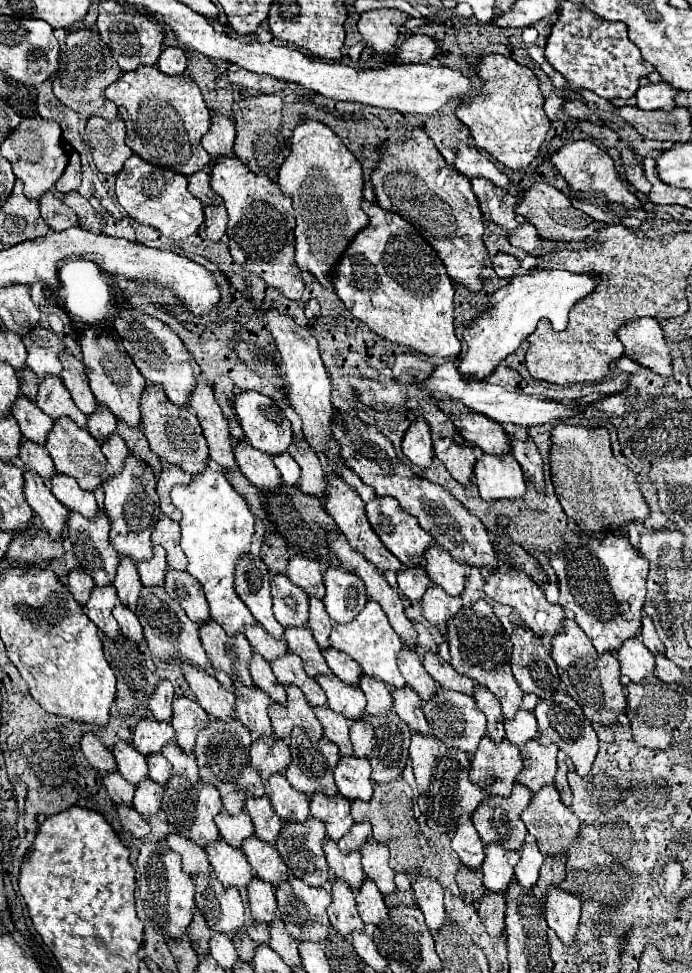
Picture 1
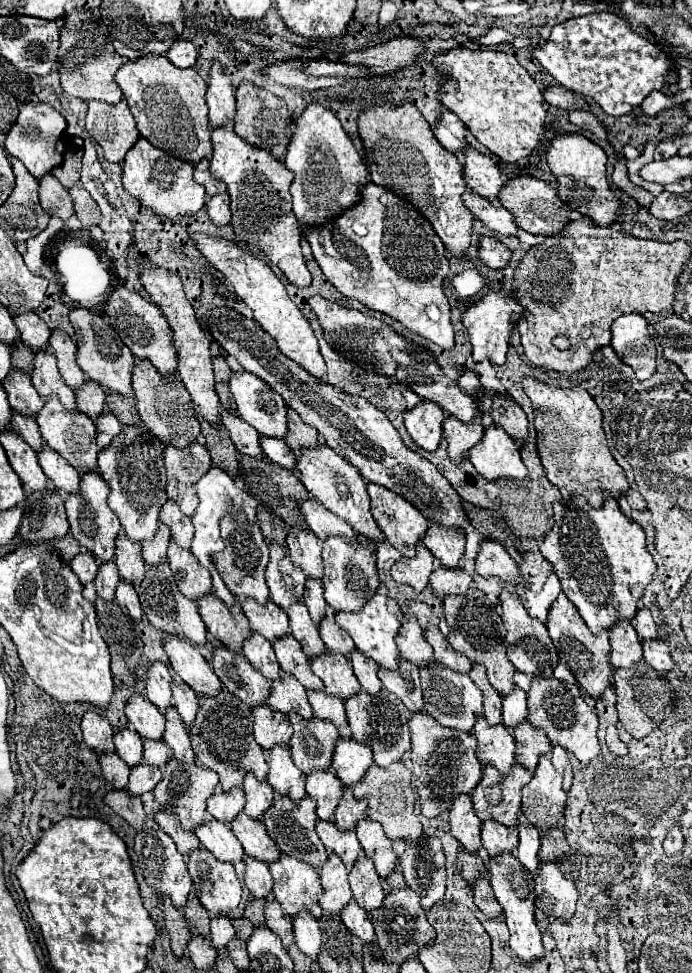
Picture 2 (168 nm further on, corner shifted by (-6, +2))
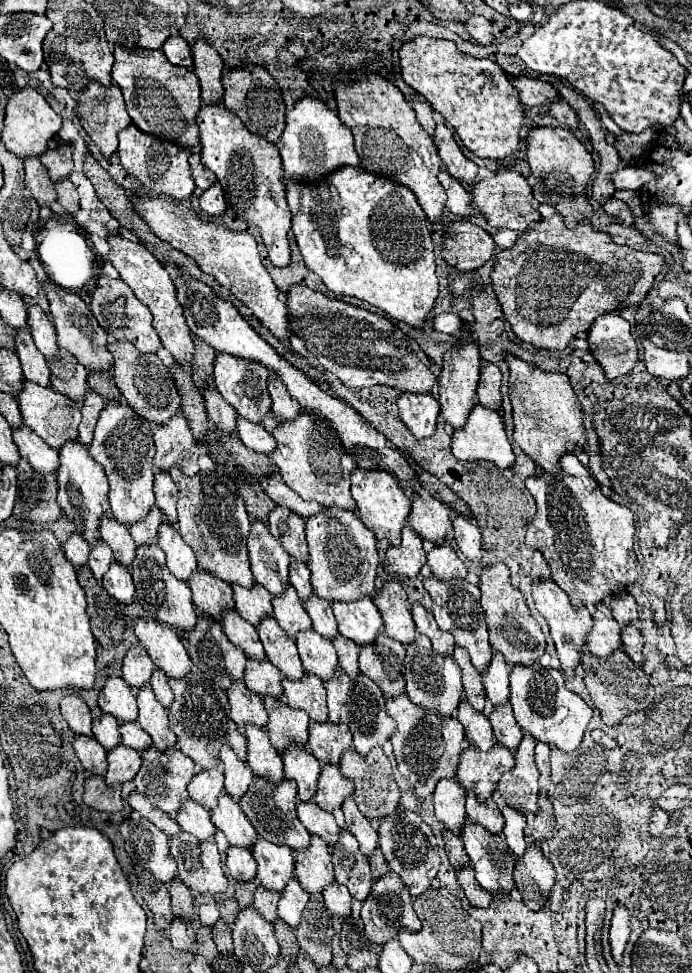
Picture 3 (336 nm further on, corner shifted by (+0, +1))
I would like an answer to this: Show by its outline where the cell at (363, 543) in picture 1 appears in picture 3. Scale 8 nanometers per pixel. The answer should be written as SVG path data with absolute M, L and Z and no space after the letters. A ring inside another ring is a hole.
M268 413L268 417L264 417L262 425L278 441L276 451L270 453L270 457L276 463L276 467L280 469L282 479L290 489L294 489L296 493L300 493L300 497L304 497L308 501L312 501L312 499L318 501L324 507L356 511L356 501L350 495L350 475L356 465L342 449L336 433L332 433L332 429L328 429L326 421L320 421L312 415L302 413L294 421L278 425L276 419L272 419L272 415Z

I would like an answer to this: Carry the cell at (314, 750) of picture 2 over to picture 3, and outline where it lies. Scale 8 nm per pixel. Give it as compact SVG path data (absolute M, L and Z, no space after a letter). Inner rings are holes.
M264 697L264 707L268 711L268 735L270 743L284 753L290 745L308 745L310 717L300 709L290 709L288 705L276 701L276 697Z

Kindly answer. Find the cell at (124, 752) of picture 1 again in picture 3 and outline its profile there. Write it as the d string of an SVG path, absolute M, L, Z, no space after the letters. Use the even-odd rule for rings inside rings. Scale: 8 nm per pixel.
M102 715L102 719L94 719L92 721L92 733L94 733L94 739L98 743L102 743L102 747L106 751L116 749L118 745L122 745L120 723L112 715Z

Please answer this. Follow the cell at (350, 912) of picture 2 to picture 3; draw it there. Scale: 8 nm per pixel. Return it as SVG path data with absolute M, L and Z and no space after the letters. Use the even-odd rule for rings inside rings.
M332 883L330 889L324 889L324 903L332 915L338 915L342 919L352 915L352 895L344 885Z

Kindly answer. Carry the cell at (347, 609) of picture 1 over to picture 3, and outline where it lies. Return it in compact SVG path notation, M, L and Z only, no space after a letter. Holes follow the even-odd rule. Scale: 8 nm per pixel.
M324 509L306 521L306 541L310 549L310 559L308 559L308 569L312 573L310 581L314 587L314 593L320 599L326 601L358 601L374 591L374 577L376 577L376 567L378 567L378 551L376 551L376 539L370 529L364 527L364 523L356 517L352 511L340 511L340 509Z

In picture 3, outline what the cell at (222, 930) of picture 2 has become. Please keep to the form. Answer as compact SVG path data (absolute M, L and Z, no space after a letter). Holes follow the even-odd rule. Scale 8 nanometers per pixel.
M206 899L206 901L200 905L198 915L200 915L200 923L202 923L204 927L210 927L210 929L212 929L212 927L216 925L216 921L220 919L218 907L216 907L214 899Z

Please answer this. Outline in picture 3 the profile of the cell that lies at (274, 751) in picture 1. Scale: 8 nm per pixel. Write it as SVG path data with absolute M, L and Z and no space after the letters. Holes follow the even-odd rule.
M236 685L228 691L228 699L232 705L232 721L238 725L238 729L244 733L246 725L266 727L268 725L268 713L264 709L264 701L260 695L252 693L246 685Z

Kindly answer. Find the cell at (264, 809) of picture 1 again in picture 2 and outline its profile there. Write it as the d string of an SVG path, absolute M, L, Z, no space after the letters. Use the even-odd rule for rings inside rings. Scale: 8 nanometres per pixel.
M252 772L246 774L242 788L246 792L244 814L248 814L254 820L262 820L262 814L270 808L270 804L274 800L274 790L270 788L268 782L258 782Z

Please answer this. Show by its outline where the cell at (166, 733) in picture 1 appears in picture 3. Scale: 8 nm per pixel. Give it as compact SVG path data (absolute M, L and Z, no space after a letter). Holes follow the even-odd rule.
M110 677L110 681L106 681L98 705L104 713L114 715L120 723L136 723L138 719L136 693L128 689L128 685L120 677Z

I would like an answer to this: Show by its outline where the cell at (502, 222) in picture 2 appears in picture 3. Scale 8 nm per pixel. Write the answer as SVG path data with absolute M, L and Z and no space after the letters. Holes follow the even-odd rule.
M440 171L438 179L448 193L448 203L446 203L448 211L452 211L454 215L460 215L460 217L480 215L480 209L474 205L472 193L466 191L454 177L450 177L446 171Z

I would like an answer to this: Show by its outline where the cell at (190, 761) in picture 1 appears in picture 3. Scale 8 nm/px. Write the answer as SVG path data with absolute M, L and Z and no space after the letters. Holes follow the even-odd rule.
M150 687L138 691L138 709L140 727L154 739L154 747L158 751L168 751L176 747L176 735L168 727L166 709L156 701Z

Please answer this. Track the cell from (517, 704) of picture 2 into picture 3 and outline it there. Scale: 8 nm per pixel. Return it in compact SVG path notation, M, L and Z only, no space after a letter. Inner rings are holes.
M494 651L492 665L488 667L488 673L482 675L486 695L494 703L494 707L502 707L508 703L508 665L500 653Z

